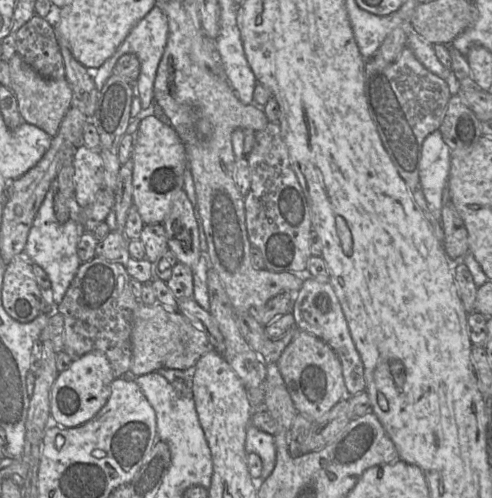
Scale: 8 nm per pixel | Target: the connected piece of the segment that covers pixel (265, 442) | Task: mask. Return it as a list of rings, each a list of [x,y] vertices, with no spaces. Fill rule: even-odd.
[[[251,423],[246,430],[245,450],[249,453],[257,454],[262,460],[263,480],[272,473],[276,463],[276,447],[274,436],[263,432]]]

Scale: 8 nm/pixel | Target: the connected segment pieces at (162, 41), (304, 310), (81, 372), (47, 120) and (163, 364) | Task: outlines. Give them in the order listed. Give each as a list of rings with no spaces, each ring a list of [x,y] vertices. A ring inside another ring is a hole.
[[[157,6],[153,7],[153,9],[132,28],[116,52],[98,68],[97,75],[94,78],[97,90],[99,92],[102,90],[105,82],[113,74],[113,69],[121,56],[128,53],[135,54],[140,62],[140,74],[135,82],[135,95],[138,95],[141,100],[141,109],[146,110],[150,105],[154,105],[156,103],[154,101],[154,81],[165,50],[168,32],[169,28],[166,15]]]
[[[306,274],[300,275],[304,276],[304,282],[300,289],[294,294],[292,306],[292,314],[296,323],[296,327],[299,330],[308,332],[309,334],[312,334],[317,338],[321,339],[335,352],[342,365],[342,374],[348,391],[348,397],[355,396],[361,392],[364,392],[366,390],[364,364],[353,342],[341,305],[330,281],[320,282],[316,278],[310,277]]]
[[[92,351],[71,362],[68,369],[60,372],[50,391],[50,415],[54,420],[72,428],[92,419],[106,404],[115,379],[109,360],[101,351]]]
[[[15,54],[9,61],[11,89],[18,102],[22,119],[48,133],[52,138],[58,133],[60,124],[72,106],[73,92],[66,79],[50,80],[42,77],[30,67],[19,54]]]
[[[140,303],[134,310],[131,342],[132,376],[140,376],[162,368],[184,371],[195,367],[200,357],[213,349],[203,331],[193,326],[178,311],[169,311],[160,303],[155,305]]]

